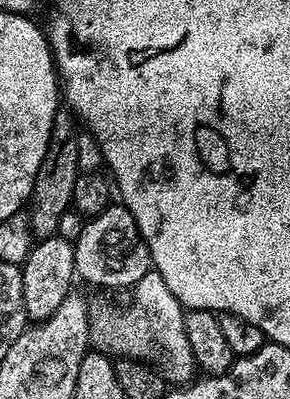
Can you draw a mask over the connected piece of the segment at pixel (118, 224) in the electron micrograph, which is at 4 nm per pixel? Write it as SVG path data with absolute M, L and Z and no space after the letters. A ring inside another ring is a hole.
M112 203L84 224L81 235L73 242L75 246L75 272L78 280L100 285L103 289L126 290L152 272L151 252L133 219L122 203Z

